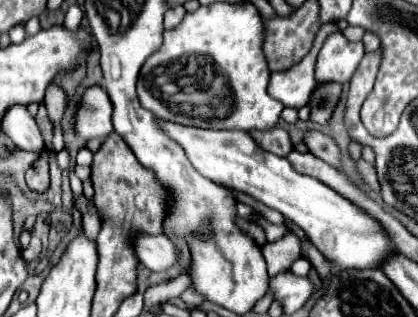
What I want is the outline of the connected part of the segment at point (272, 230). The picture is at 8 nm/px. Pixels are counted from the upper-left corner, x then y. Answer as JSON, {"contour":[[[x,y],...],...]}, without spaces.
{"contour":[[[258,219],[256,223],[264,227],[264,231],[266,231],[266,239],[268,239],[270,243],[276,241],[276,239],[280,239],[280,237],[286,233],[286,227],[284,227],[284,225],[272,225],[272,223],[268,223],[266,219]]]}

